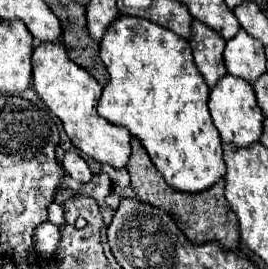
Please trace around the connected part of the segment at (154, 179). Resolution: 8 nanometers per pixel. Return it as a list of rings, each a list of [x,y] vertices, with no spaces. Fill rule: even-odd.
[[[132,138],[132,156],[130,156],[130,162],[128,162],[126,168],[130,172],[132,190],[136,192],[138,200],[168,212],[176,220],[180,230],[184,230],[184,234],[186,234],[186,238],[190,242],[194,242],[194,244],[218,242],[218,244],[222,244],[222,248],[228,248],[228,250],[238,248],[238,242],[240,242],[238,220],[236,220],[236,214],[230,210],[228,200],[224,196],[224,184],[226,184],[224,180],[216,182],[212,188],[208,188],[208,190],[204,190],[200,194],[178,192],[178,190],[174,190],[174,188],[170,188],[166,184],[166,180],[160,176],[160,172],[152,164],[148,152],[144,150],[144,146],[136,138]]]

